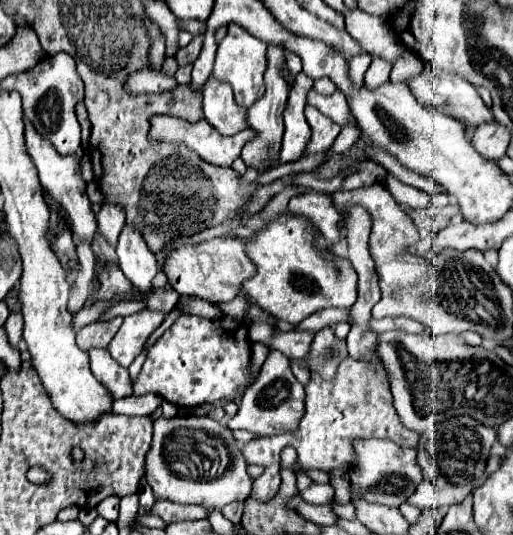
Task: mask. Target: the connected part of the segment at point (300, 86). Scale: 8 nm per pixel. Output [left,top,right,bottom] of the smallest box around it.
[281,71,314,163]

